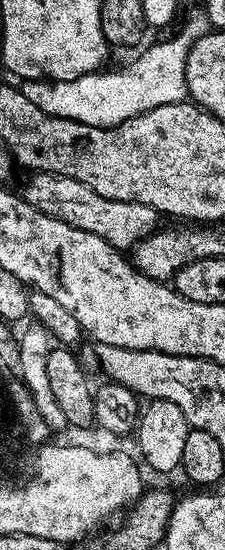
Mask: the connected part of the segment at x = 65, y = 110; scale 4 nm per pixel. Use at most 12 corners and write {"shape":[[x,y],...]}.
{"shape":[[202,27],[148,47],[117,71],[29,79],[48,115],[116,127],[188,99],[186,57]]}

